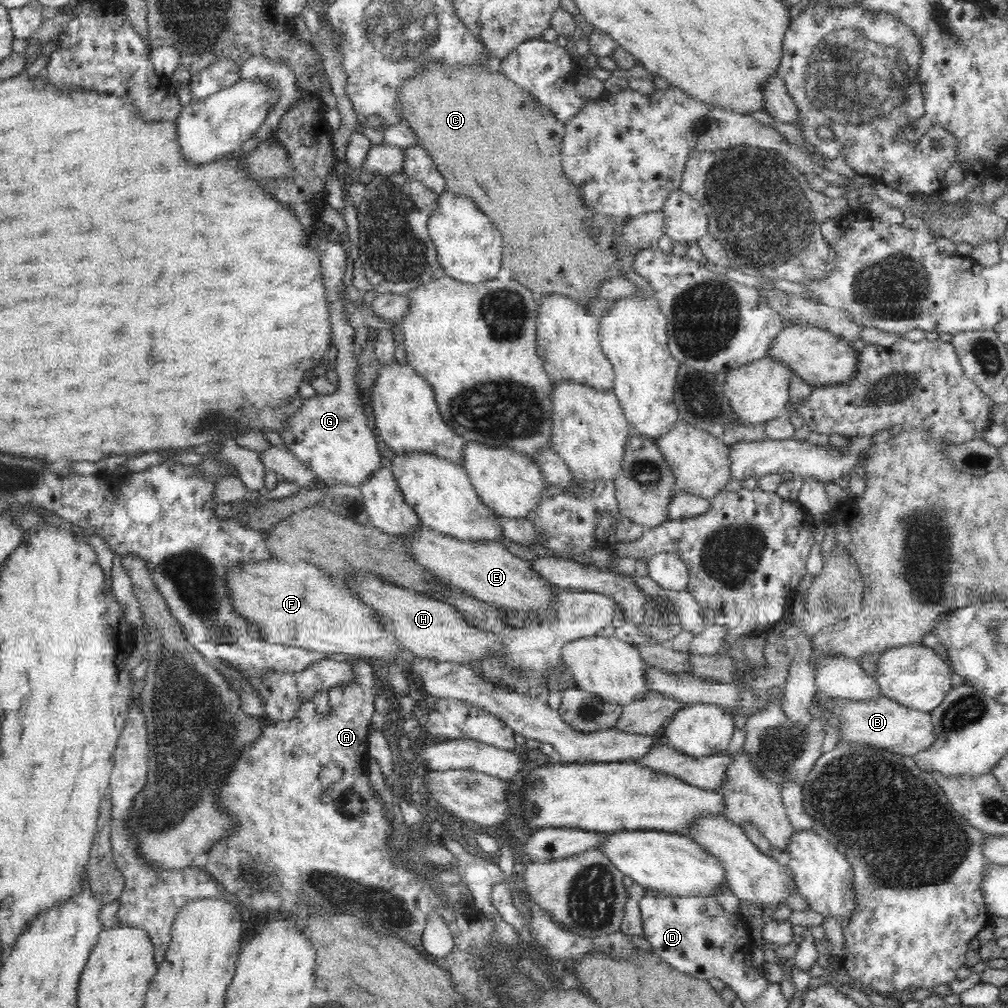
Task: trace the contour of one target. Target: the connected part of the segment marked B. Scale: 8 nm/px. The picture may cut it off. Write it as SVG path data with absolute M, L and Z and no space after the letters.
M818 692L813 700L835 708L837 716L845 722L840 732L833 732L829 724L819 725L824 731L834 734L839 742L869 744L914 757L920 751L930 750L938 740L931 712L908 708L888 697L880 696L878 700L870 700L871 702L856 702L832 699Z

